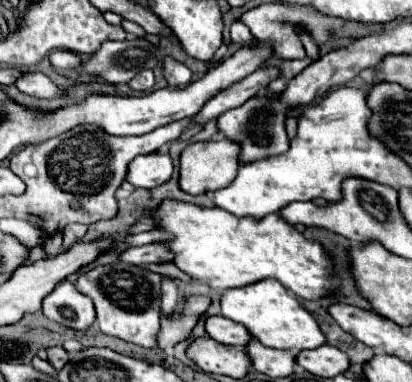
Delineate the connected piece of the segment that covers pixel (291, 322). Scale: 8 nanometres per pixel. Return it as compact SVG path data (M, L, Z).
M262 279L248 287L228 289L224 291L220 305L224 317L242 323L252 333L252 337L266 347L304 351L304 349L316 349L326 343L326 337L320 331L318 321L276 279Z

